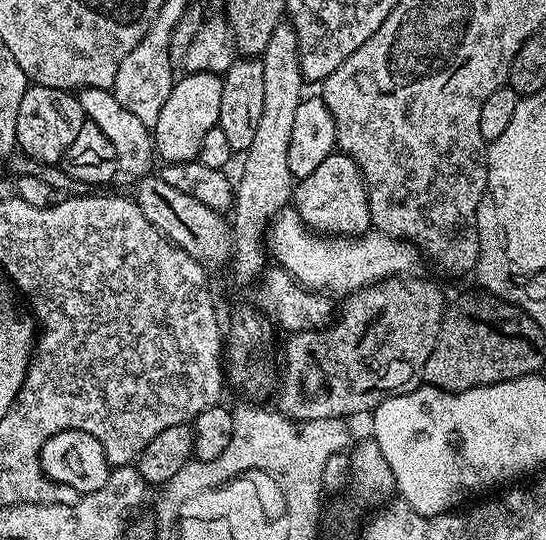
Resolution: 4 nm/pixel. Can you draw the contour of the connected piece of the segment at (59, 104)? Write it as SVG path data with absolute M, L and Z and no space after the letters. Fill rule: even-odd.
M27 86L24 97L20 97L20 113L16 113L17 150L36 162L61 164L68 145L76 141L87 121L77 94L51 87Z

